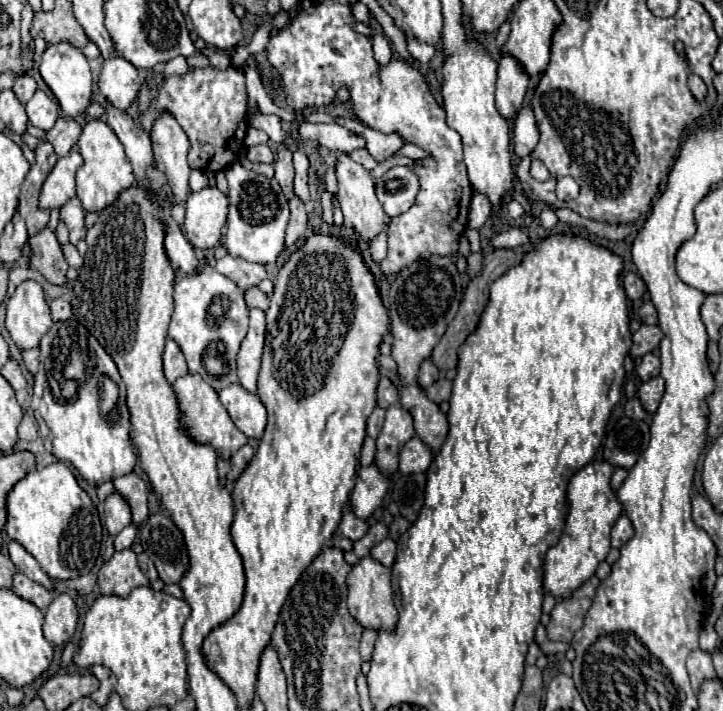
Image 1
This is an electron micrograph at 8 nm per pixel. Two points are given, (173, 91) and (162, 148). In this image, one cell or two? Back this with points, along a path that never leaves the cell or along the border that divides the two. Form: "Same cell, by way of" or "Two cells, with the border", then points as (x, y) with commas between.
Two cells, with the border (148, 131), (151, 131), (159, 112), (169, 111), (177, 119), (180, 127), (187, 133), (190, 140), (191, 149), (188, 153), (190, 169)

